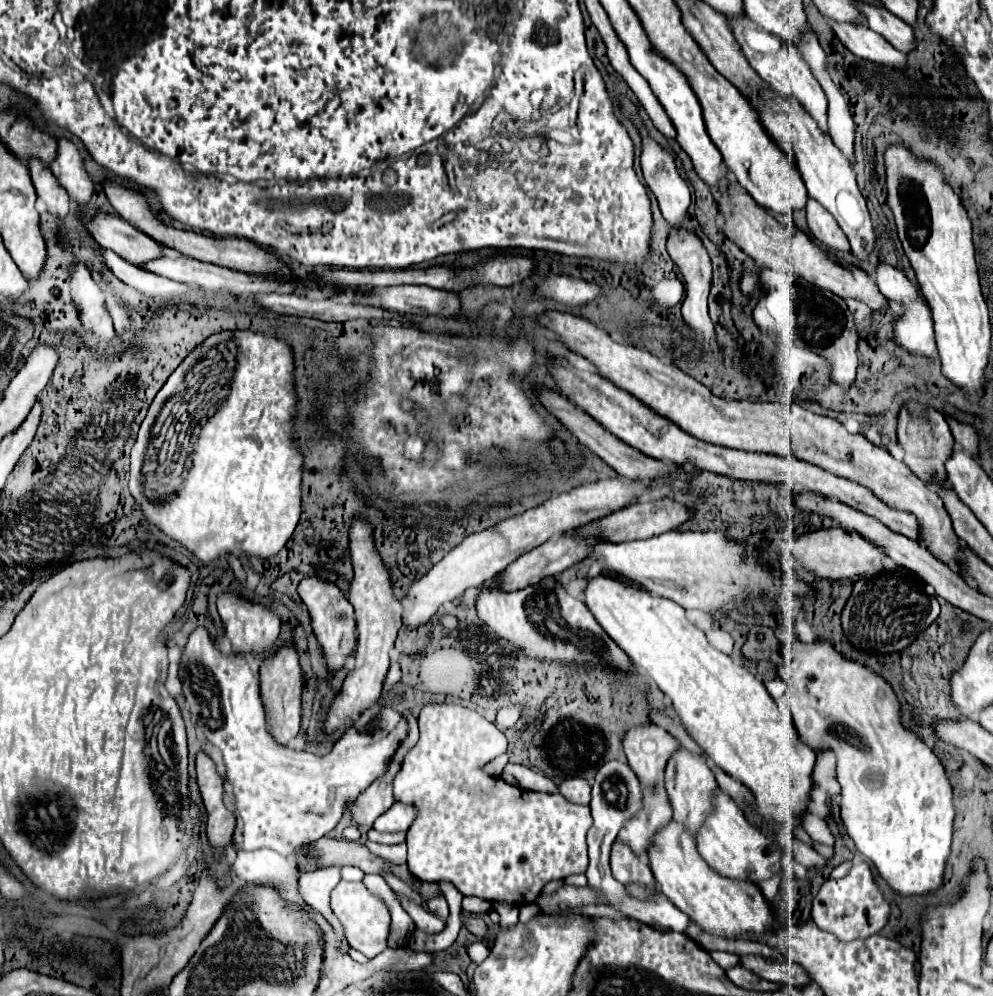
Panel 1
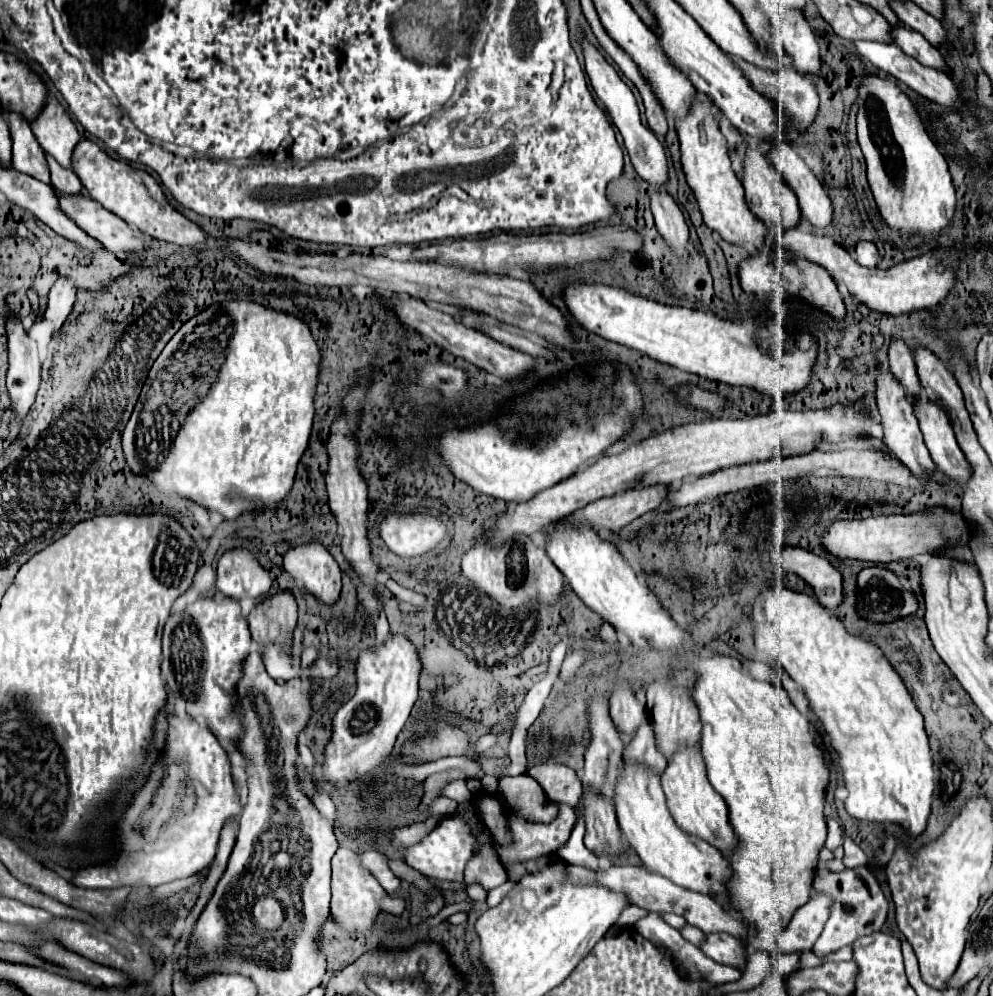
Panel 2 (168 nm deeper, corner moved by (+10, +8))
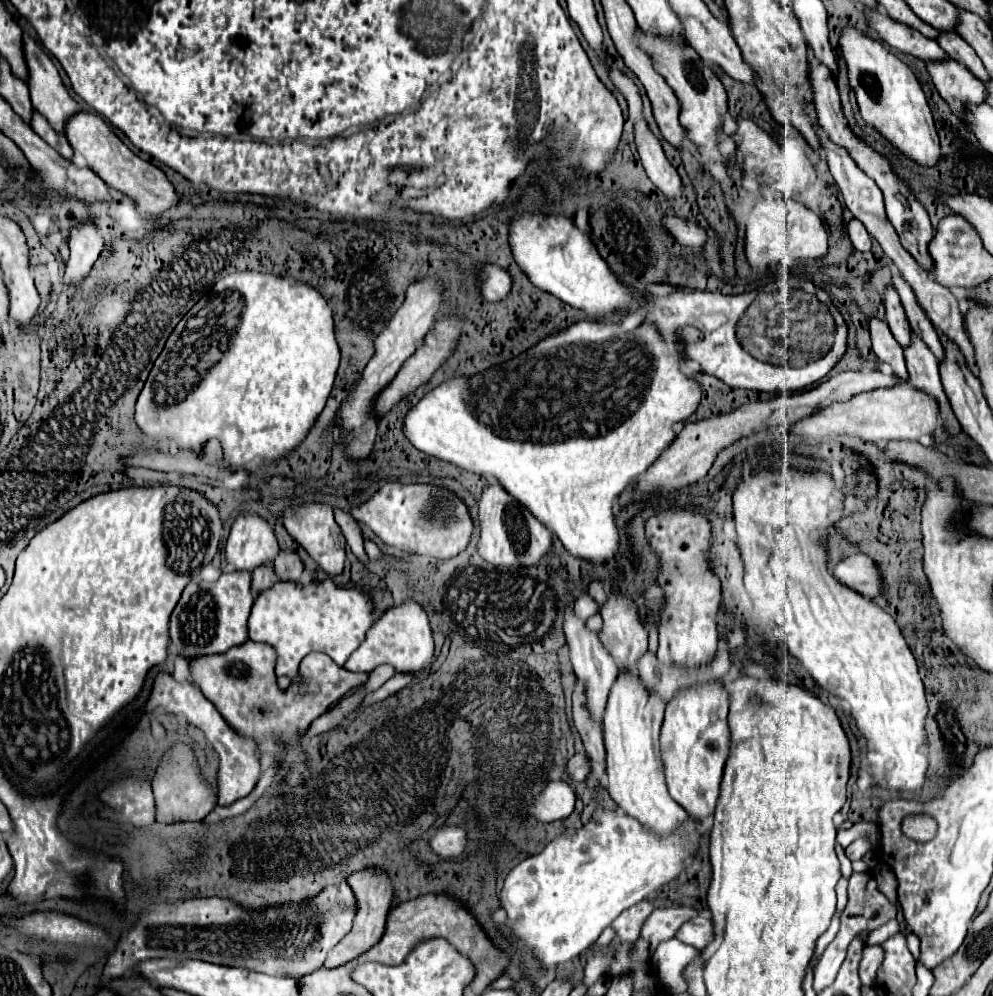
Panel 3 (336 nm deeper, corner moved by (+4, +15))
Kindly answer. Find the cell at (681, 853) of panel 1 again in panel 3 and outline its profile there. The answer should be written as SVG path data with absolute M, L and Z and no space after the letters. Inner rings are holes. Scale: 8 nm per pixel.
M620 670L616 684L608 694L604 712L604 744L606 744L606 776L608 794L626 812L640 820L650 832L672 834L688 820L688 812L670 798L664 784L664 768L660 760L660 724L664 720L664 700L642 684L634 672Z

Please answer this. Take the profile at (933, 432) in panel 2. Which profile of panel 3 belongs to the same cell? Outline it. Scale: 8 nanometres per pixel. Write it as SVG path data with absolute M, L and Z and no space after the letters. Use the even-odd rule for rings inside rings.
M914 332L910 334L910 344L904 348L904 360L910 374L910 384L916 384L916 388L928 392L930 396L936 396L942 408L942 420L944 420L942 424L950 436L956 436L960 432L960 426L948 404L948 398L944 396L944 388L940 384L938 360L924 344L924 340Z

